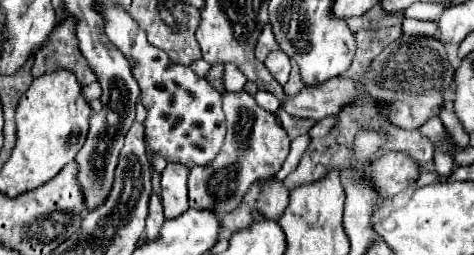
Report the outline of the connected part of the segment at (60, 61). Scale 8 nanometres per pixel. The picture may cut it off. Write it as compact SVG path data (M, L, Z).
M66 17L50 35L50 41L36 53L36 61L32 65L32 75L44 75L52 69L70 69L76 73L82 85L90 85L96 81L96 75L88 67L88 61L82 57L78 49L76 37L76 21L74 17Z

